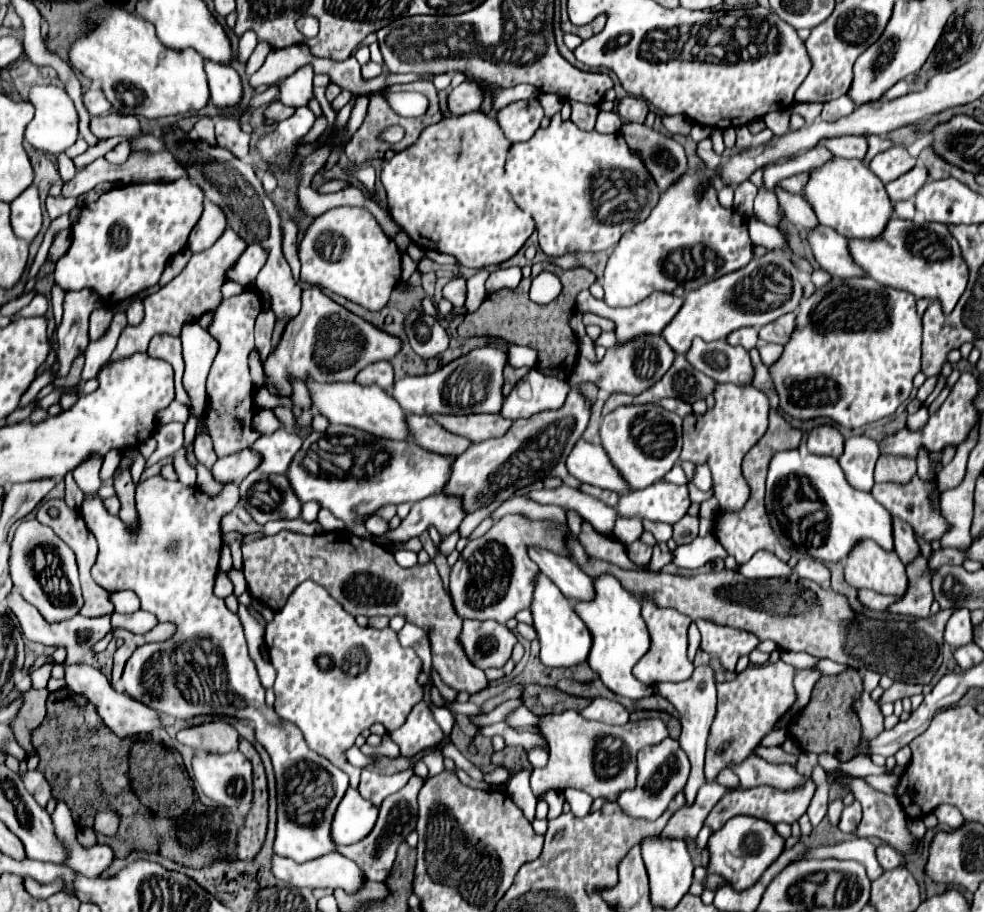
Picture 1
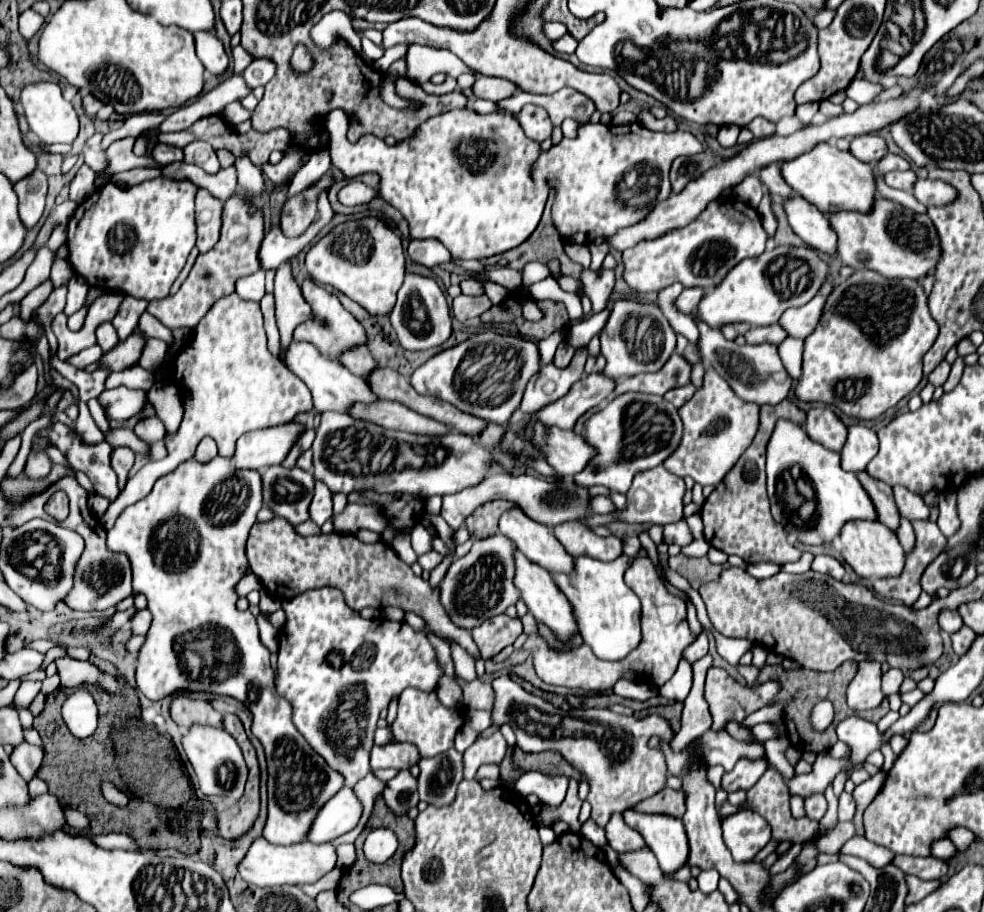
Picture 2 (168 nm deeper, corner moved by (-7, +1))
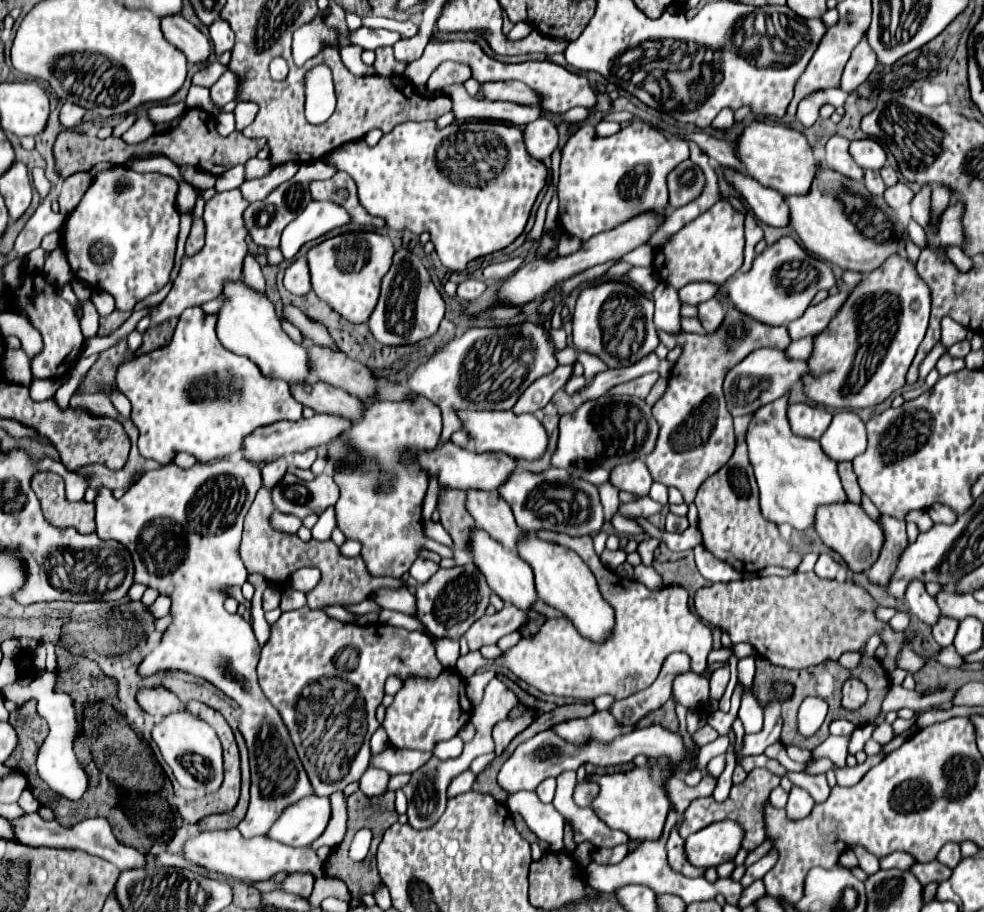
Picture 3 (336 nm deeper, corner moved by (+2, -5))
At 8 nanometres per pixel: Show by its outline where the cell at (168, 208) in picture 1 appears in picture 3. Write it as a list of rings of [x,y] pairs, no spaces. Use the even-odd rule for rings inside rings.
[[[112,164],[112,168],[100,170],[76,210],[66,218],[66,234],[62,246],[66,250],[68,264],[78,280],[88,282],[94,290],[104,290],[114,296],[116,310],[132,312],[136,302],[148,294],[158,292],[168,280],[174,268],[176,240],[178,240],[178,206],[176,206],[178,182],[164,174],[138,174],[124,164]]]

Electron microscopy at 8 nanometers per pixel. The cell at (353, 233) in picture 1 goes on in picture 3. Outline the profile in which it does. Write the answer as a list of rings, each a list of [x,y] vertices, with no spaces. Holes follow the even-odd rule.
[[[346,232],[328,238],[308,252],[312,290],[342,318],[348,318],[350,322],[366,322],[378,302],[380,282],[392,264],[392,254],[394,244],[388,236],[378,232]]]

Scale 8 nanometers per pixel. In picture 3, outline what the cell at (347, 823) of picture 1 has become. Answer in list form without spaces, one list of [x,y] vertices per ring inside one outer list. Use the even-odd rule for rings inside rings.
[[[308,796],[288,806],[284,814],[268,830],[268,838],[286,846],[310,846],[330,820],[330,800],[320,796]]]

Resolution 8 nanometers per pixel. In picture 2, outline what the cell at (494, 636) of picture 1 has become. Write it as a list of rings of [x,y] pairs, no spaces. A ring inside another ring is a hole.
[[[507,614],[493,616],[491,620],[485,620],[481,626],[471,630],[473,640],[475,640],[483,660],[493,658],[505,646],[511,646],[521,632],[523,632],[521,620],[519,618],[509,618]]]

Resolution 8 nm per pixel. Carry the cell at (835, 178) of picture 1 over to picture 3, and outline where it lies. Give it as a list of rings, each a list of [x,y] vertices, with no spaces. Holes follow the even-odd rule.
[[[760,120],[750,122],[734,142],[734,154],[742,162],[744,170],[760,184],[778,190],[780,194],[806,194],[816,172],[816,158],[806,138],[788,126],[766,124]]]

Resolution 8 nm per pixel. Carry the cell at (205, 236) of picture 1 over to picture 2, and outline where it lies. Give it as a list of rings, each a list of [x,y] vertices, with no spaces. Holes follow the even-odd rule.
[[[199,188],[197,190],[197,206],[195,206],[199,252],[211,250],[219,242],[221,214],[223,214],[223,202],[219,198],[211,196],[207,190]]]

